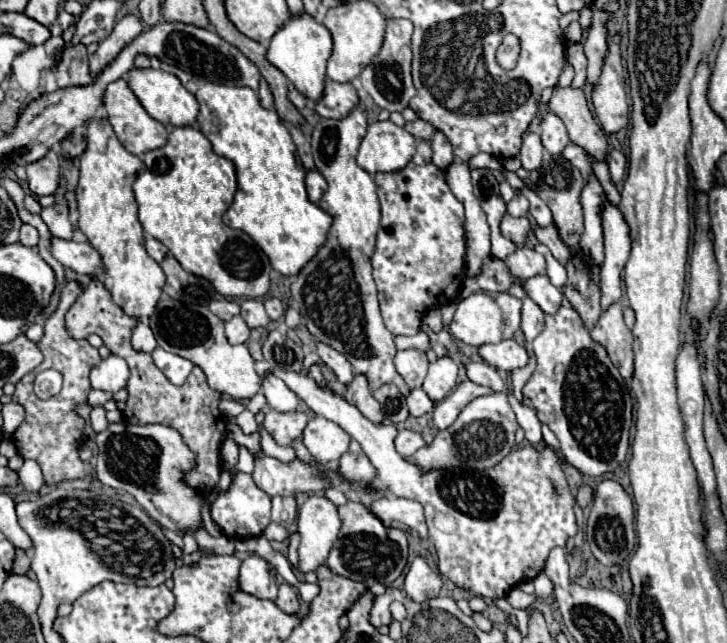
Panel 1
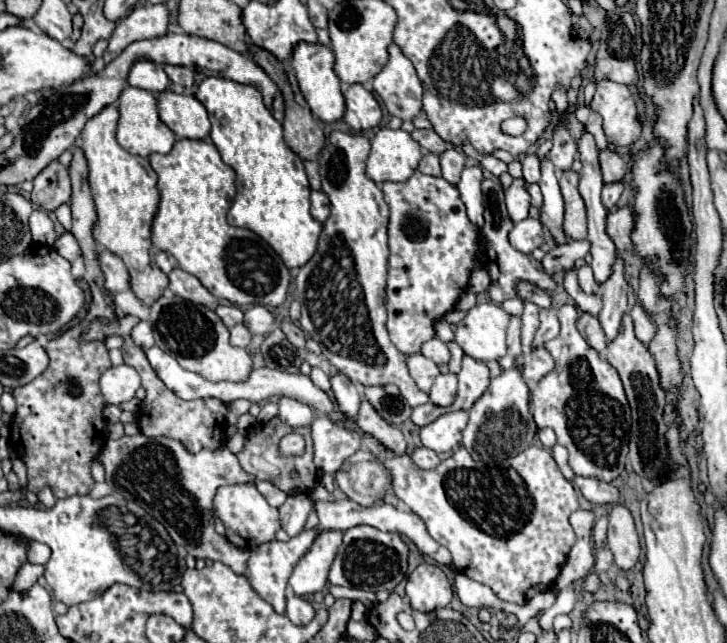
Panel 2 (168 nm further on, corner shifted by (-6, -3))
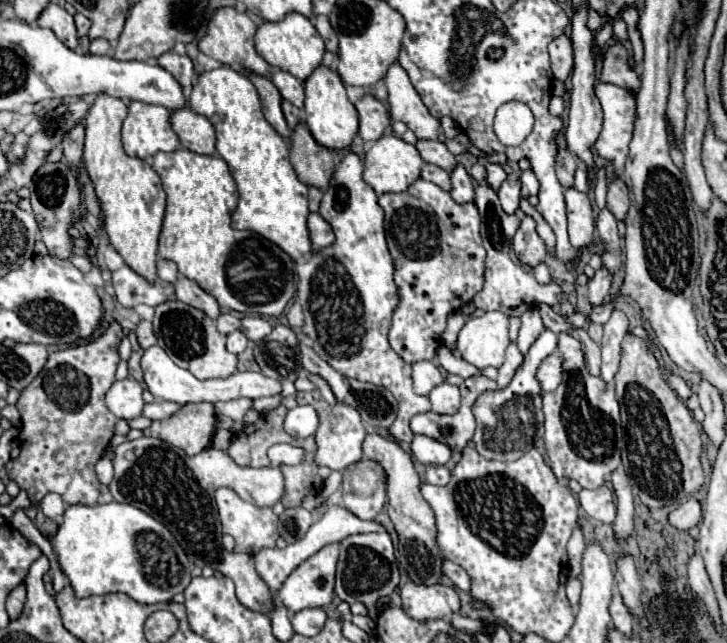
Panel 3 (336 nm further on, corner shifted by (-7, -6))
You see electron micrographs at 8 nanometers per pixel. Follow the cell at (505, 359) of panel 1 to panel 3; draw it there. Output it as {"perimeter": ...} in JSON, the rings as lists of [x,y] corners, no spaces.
{"perimeter":[[[554,352],[546,356],[538,368],[538,382],[544,392],[554,390],[562,380],[562,358]]]}

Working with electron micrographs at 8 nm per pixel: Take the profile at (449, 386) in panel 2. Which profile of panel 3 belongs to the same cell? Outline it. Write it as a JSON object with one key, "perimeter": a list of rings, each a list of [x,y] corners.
{"perimeter":[[[442,382],[430,392],[430,402],[432,410],[438,414],[454,414],[460,406],[460,390],[458,386],[452,386],[448,382]]]}

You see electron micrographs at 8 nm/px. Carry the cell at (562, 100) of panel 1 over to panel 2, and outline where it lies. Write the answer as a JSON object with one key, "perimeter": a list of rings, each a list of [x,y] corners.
{"perimeter":[[[605,149],[603,153],[599,153],[599,161],[601,161],[601,171],[603,171],[603,183],[623,181],[625,163],[621,161],[621,157],[615,151]]]}

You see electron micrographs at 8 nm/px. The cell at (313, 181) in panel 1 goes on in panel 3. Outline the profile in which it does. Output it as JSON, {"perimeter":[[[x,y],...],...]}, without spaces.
{"perimeter":[[[310,212],[308,216],[308,230],[312,240],[312,250],[322,250],[334,242],[334,232],[330,230],[330,224],[320,216],[320,212]]]}

